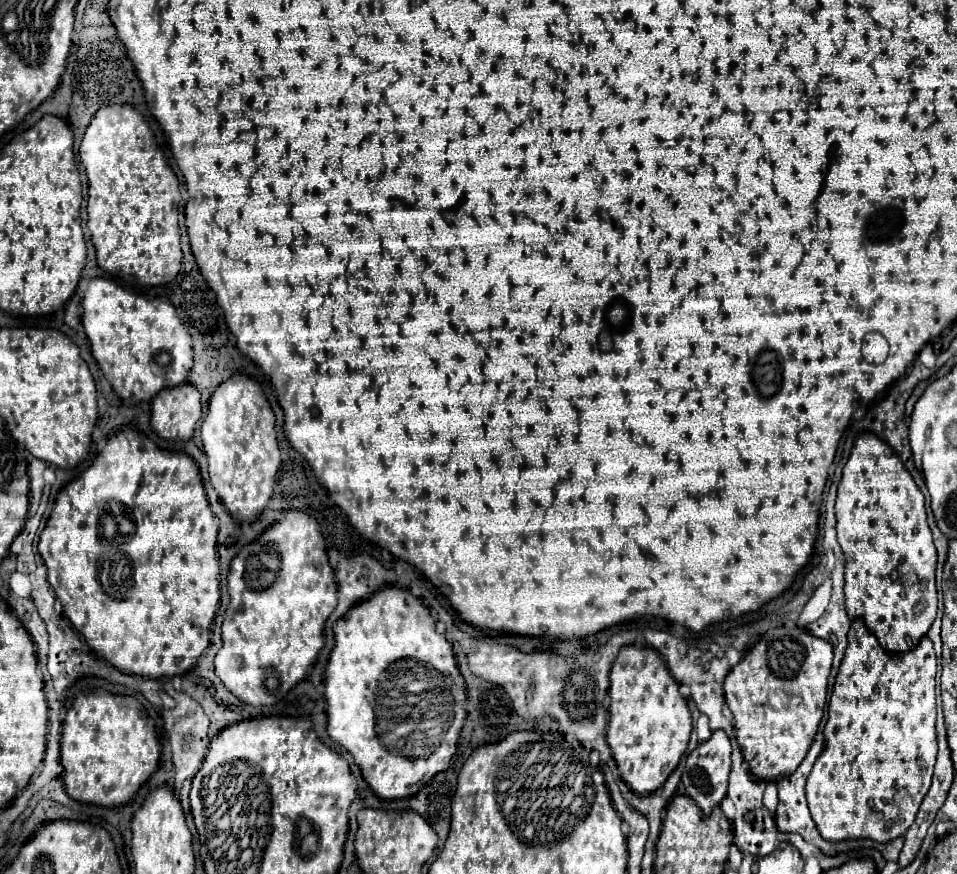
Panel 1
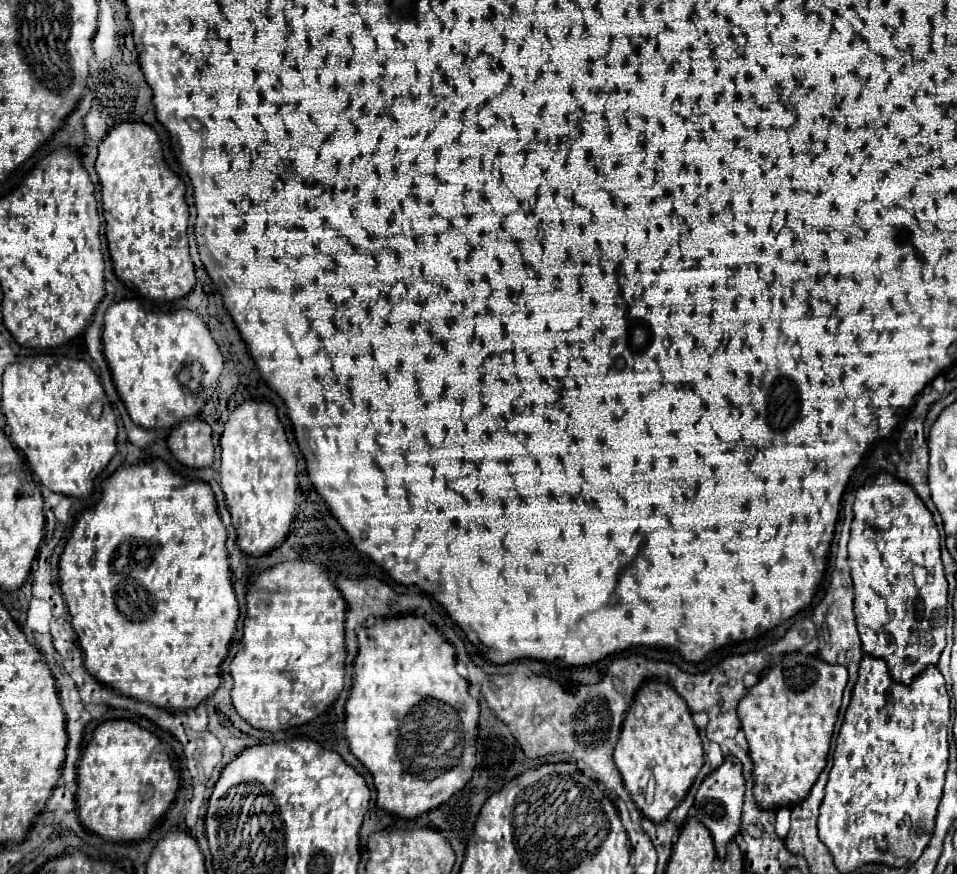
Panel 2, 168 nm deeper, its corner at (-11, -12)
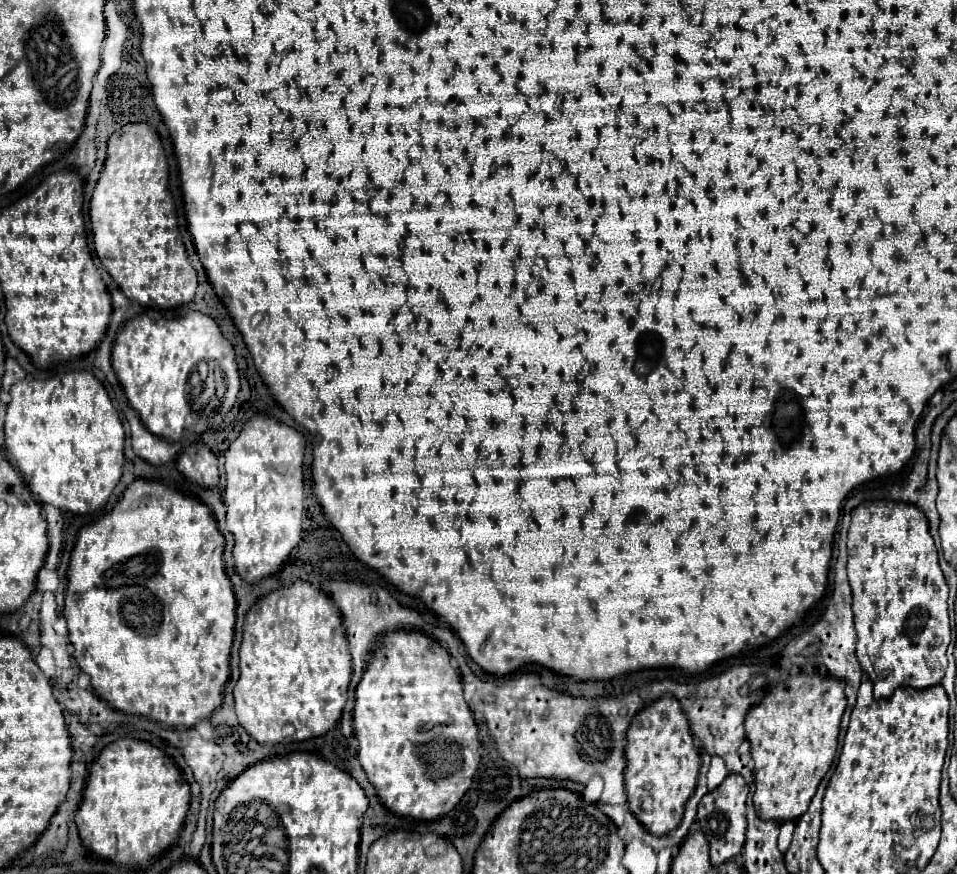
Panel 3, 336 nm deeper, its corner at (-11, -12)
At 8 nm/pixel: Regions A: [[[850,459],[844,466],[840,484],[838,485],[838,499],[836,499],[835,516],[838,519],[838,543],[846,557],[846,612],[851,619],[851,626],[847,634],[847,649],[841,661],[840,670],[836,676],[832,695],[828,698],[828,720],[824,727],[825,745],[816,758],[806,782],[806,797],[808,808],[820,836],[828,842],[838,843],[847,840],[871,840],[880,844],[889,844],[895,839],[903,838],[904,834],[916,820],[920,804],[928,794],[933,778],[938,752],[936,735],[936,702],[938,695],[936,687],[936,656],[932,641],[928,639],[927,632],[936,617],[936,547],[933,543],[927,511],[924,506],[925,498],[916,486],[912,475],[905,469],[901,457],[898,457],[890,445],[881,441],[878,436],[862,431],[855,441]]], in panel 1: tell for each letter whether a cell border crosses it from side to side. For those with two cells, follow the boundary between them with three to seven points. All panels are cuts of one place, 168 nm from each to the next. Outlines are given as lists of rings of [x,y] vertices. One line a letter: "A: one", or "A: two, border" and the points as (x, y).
A: two, border (851, 620), (858, 617), (889, 652), (903, 652), (913, 648), (926, 636)

